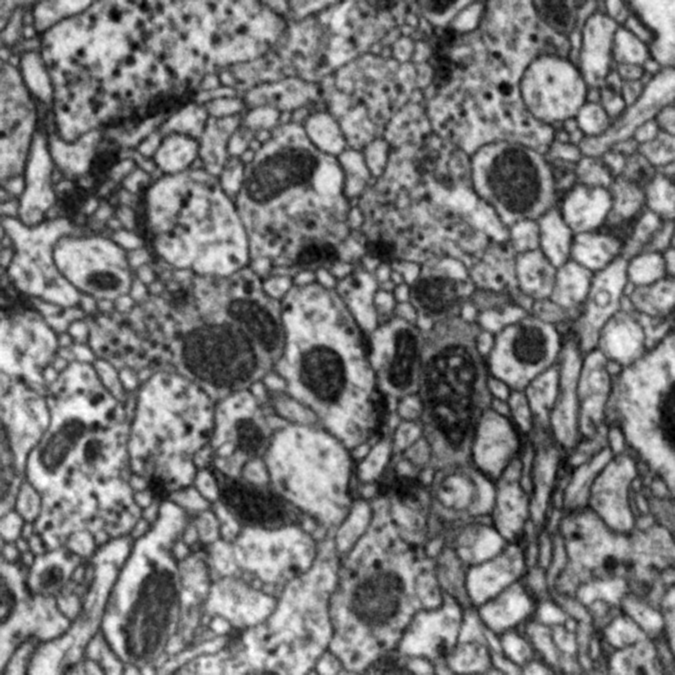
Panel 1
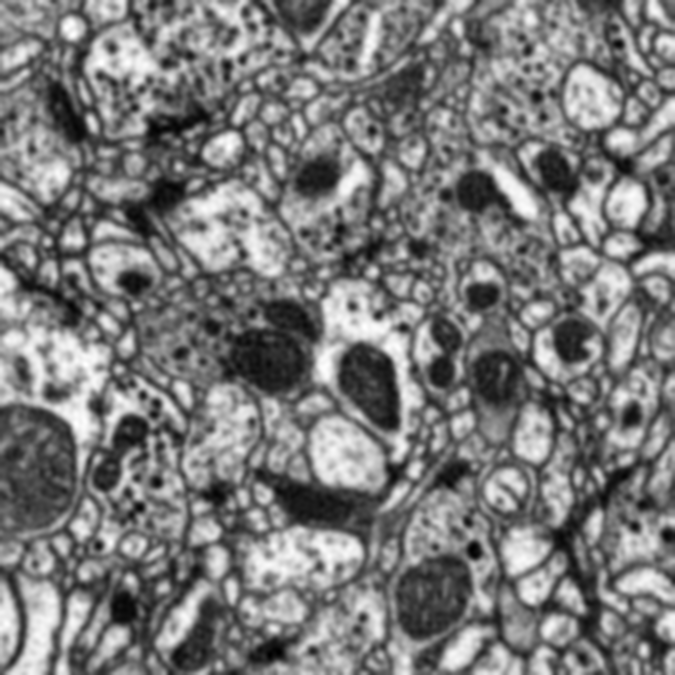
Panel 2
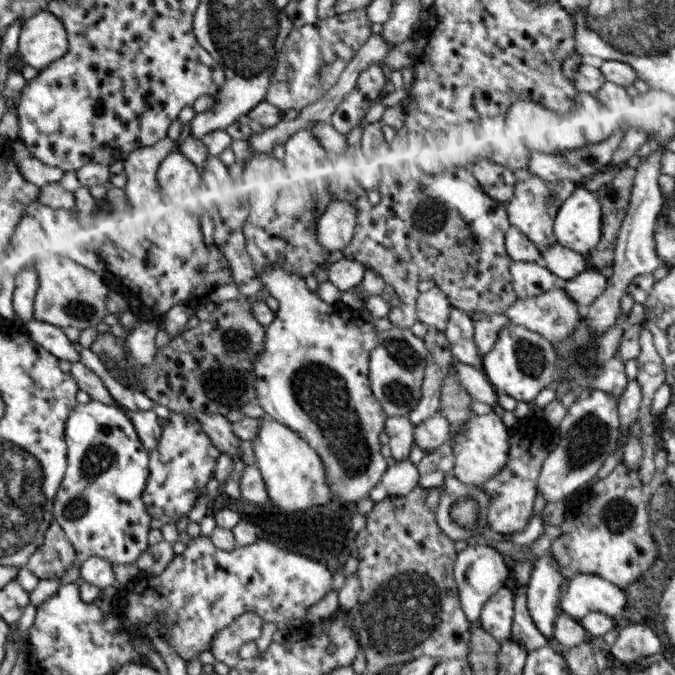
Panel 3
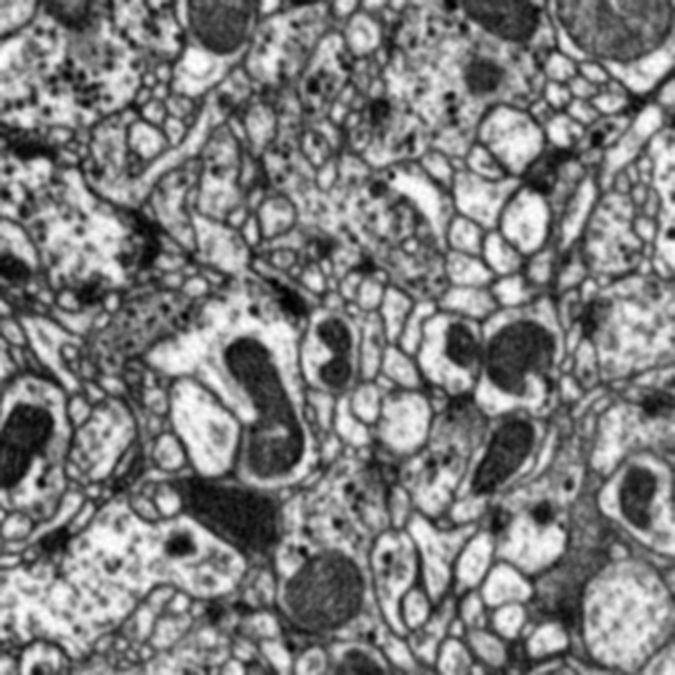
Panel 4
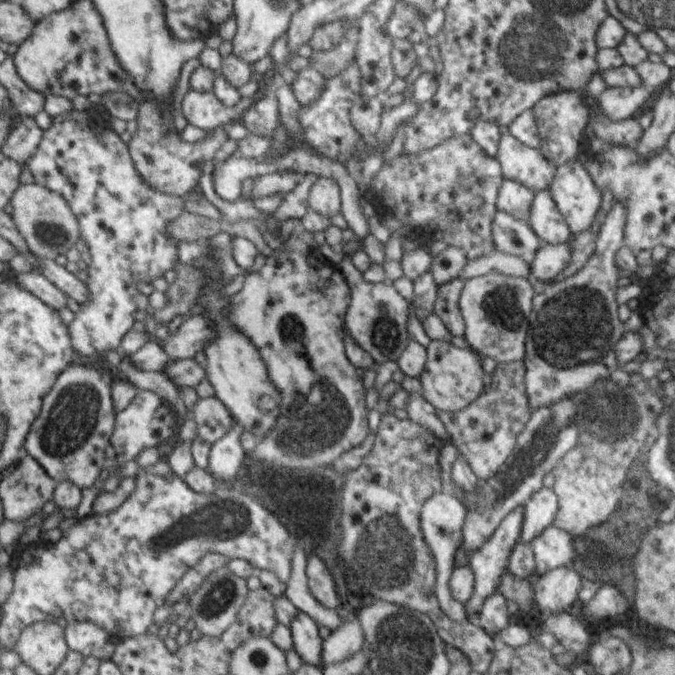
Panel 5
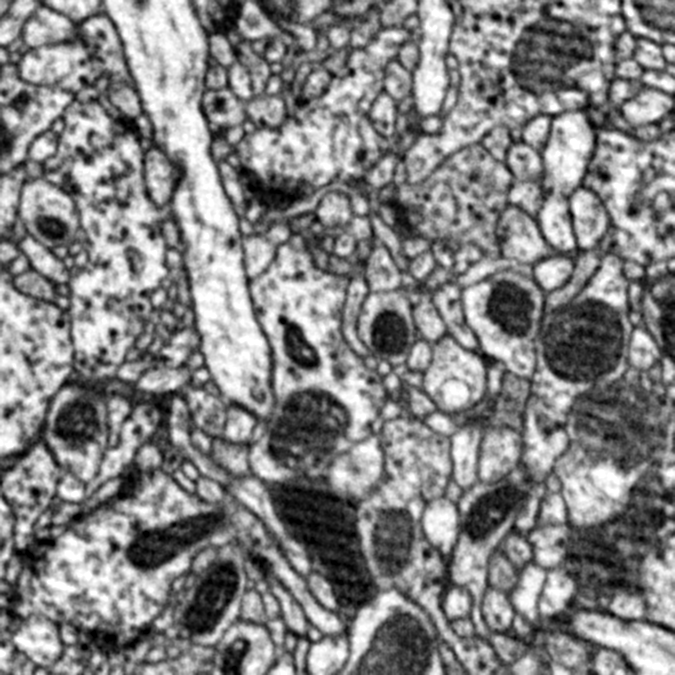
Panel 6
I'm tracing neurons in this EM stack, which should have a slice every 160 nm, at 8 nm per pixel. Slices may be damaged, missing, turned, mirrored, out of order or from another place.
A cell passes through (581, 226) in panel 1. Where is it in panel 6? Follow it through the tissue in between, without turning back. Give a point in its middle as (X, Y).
(588, 212)

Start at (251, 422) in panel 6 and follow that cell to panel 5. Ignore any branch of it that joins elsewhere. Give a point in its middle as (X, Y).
(227, 457)

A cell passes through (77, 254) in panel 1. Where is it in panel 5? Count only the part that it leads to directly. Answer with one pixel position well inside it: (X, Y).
(44, 219)

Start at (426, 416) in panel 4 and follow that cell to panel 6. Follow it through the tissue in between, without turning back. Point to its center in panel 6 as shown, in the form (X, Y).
(457, 380)

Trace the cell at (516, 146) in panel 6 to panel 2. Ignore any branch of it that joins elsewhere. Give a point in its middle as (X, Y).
(586, 205)

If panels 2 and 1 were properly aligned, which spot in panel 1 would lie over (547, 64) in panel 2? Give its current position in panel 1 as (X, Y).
(502, 64)

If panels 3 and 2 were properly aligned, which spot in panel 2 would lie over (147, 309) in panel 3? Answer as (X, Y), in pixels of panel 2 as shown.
(183, 280)

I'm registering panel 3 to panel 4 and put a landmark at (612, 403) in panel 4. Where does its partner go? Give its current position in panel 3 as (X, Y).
(673, 395)

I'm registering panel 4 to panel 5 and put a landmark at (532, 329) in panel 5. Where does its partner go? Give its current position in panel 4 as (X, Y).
(475, 356)

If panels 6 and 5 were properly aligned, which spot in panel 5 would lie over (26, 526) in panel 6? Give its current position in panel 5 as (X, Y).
(18, 527)

